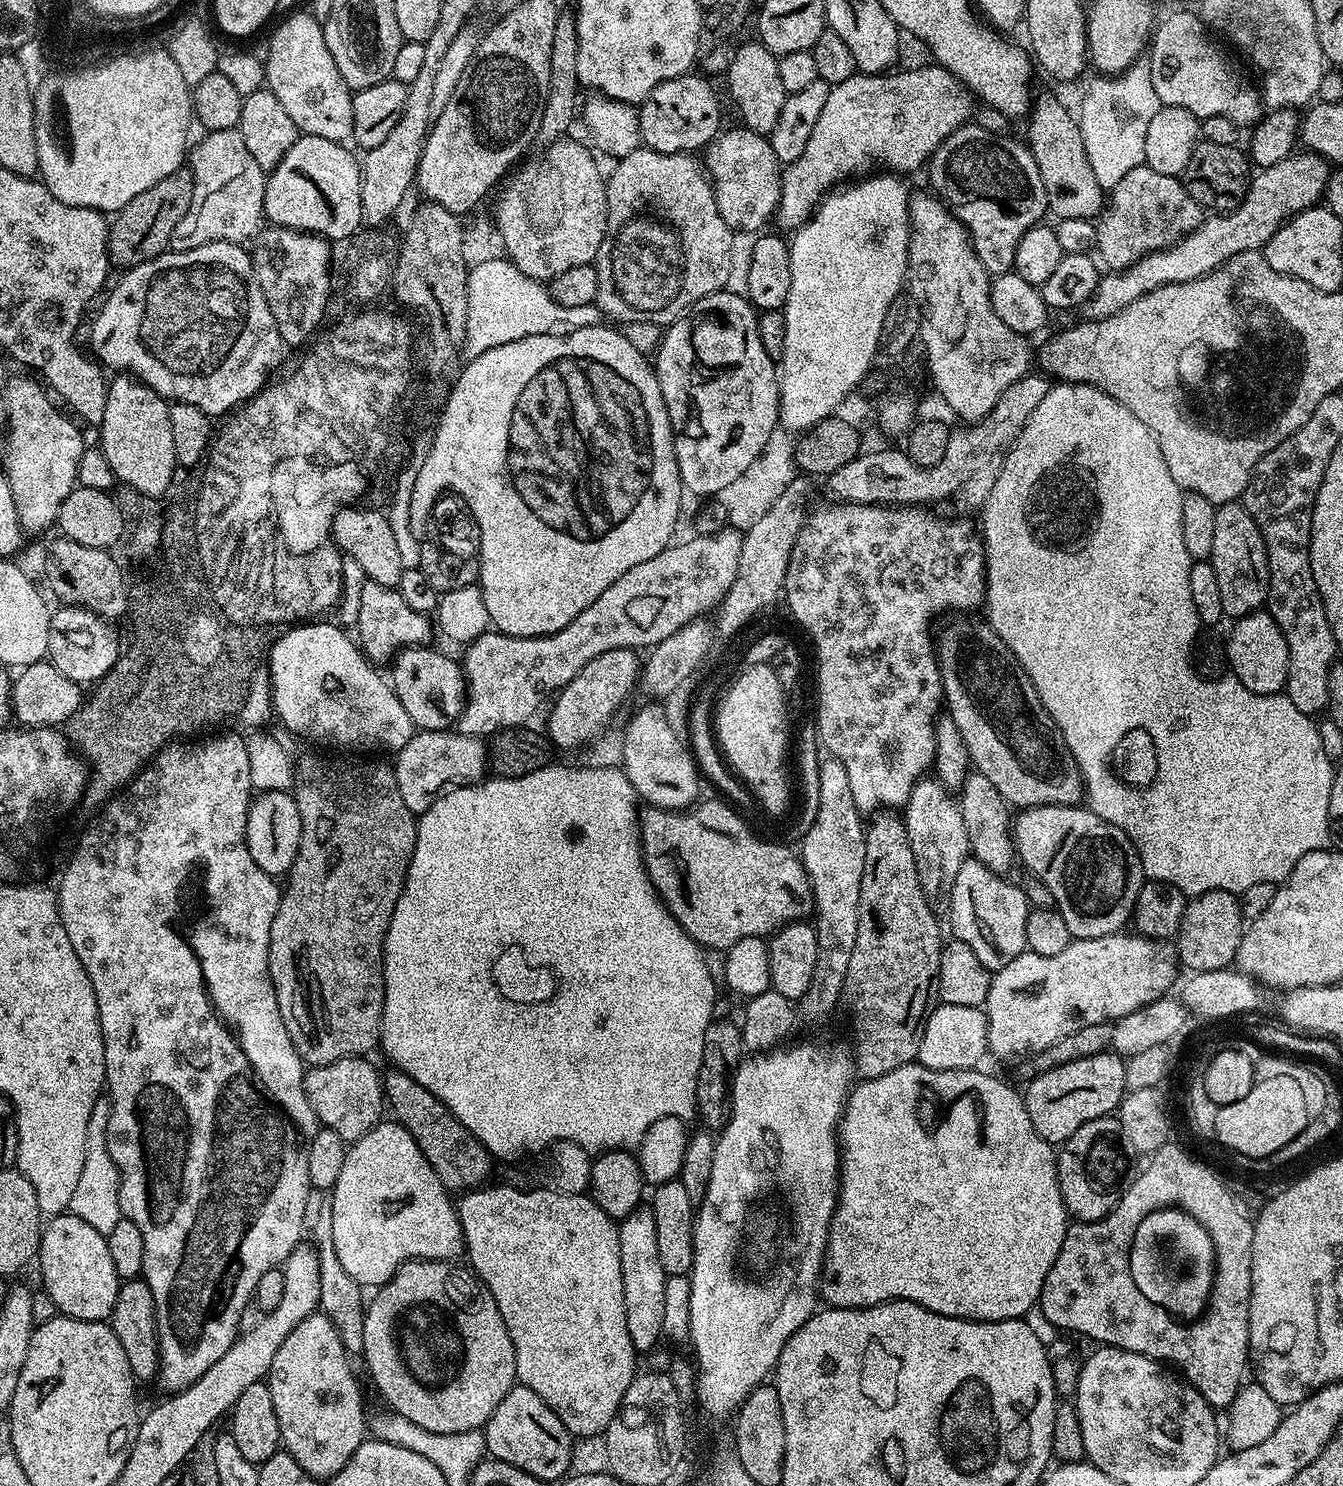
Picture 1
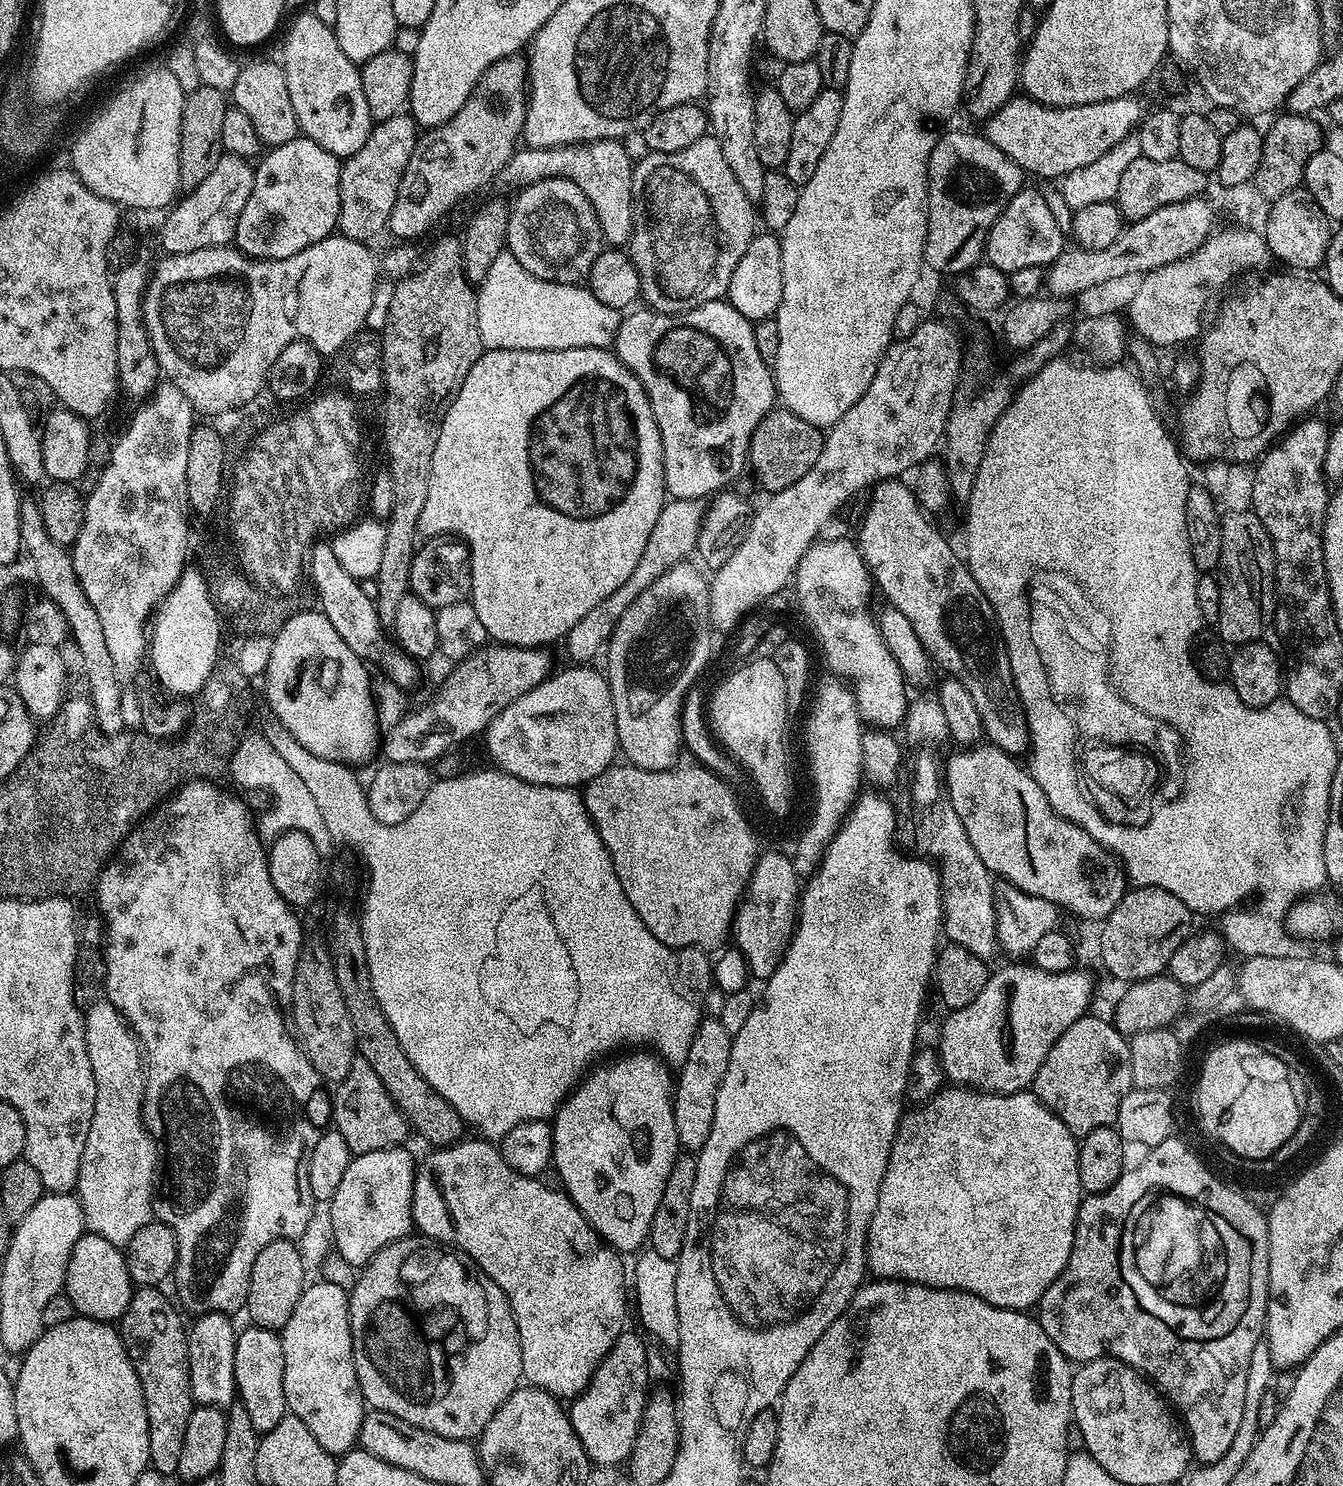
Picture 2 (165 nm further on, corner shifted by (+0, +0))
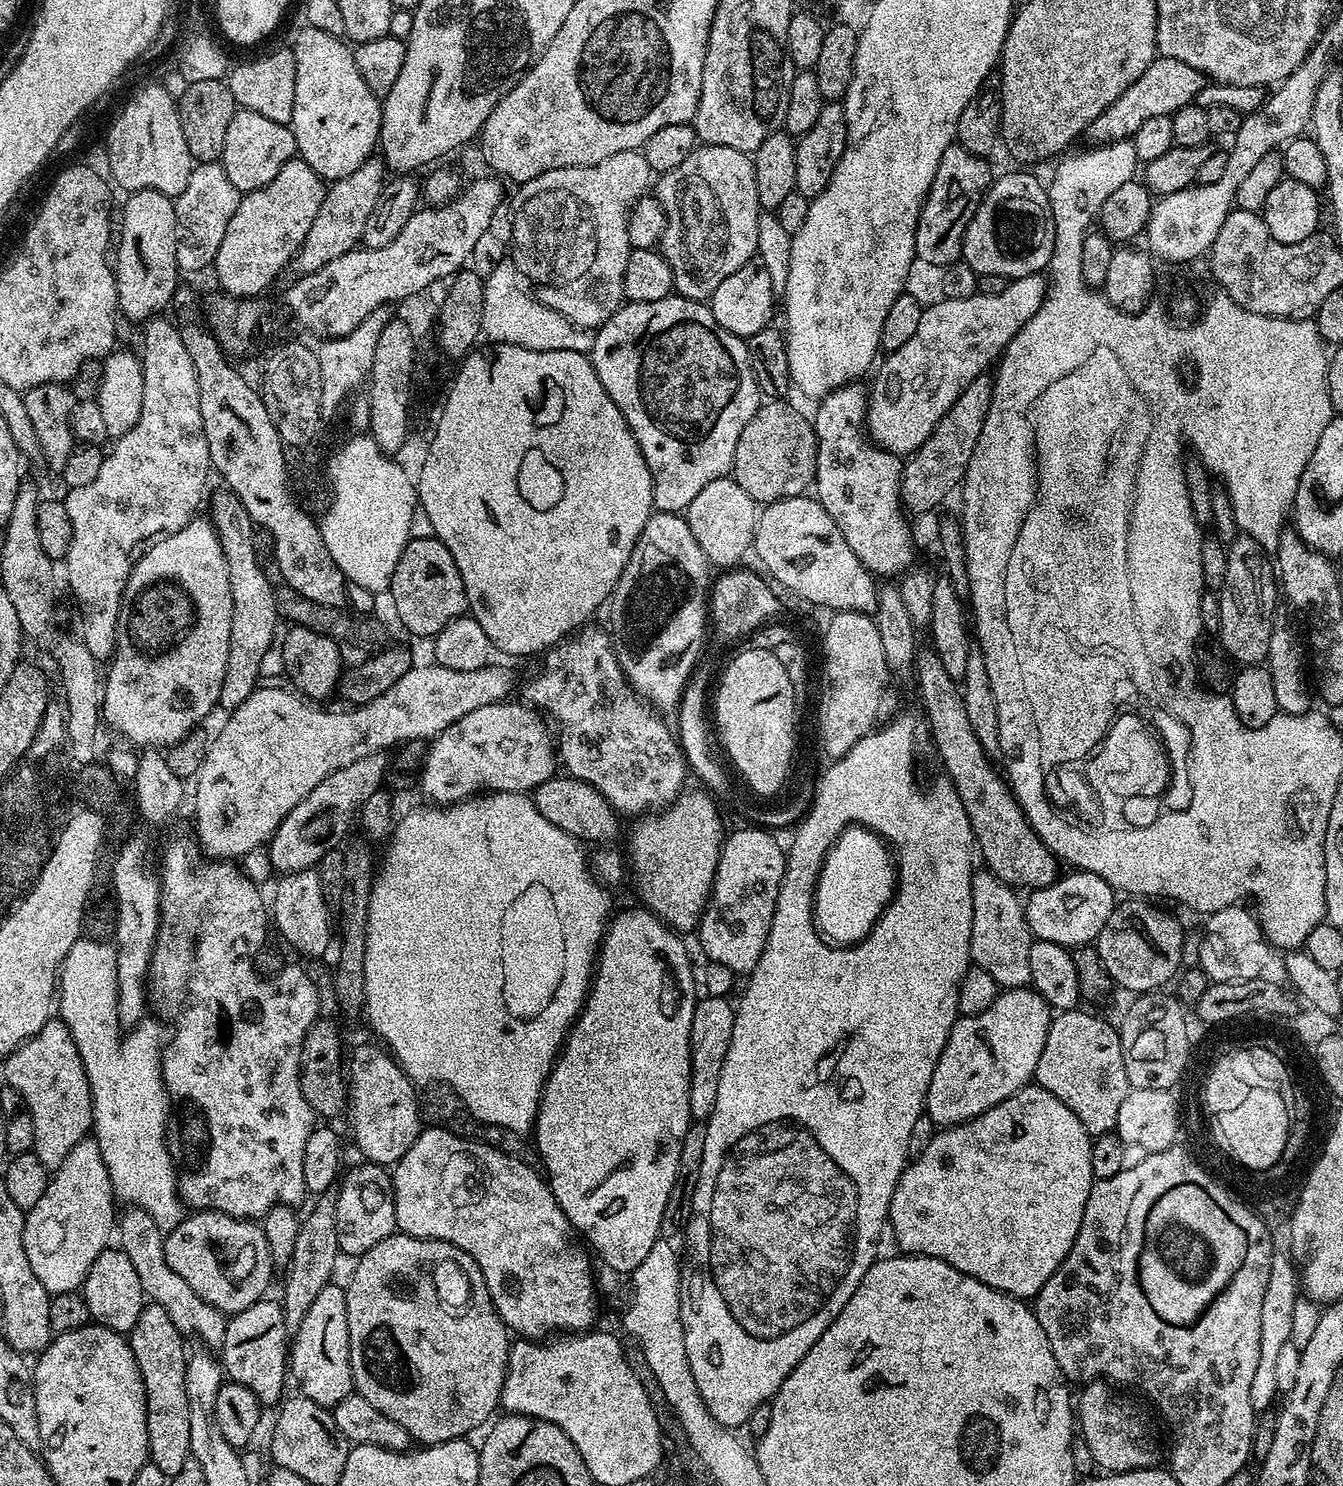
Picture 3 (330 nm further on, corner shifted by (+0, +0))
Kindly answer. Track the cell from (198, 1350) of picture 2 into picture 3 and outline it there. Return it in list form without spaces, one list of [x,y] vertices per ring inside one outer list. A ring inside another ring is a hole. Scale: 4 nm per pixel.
[[[127,1207],[118,1220],[118,1240],[119,1236],[119,1247],[133,1263],[145,1297],[162,1306],[174,1326],[178,1327],[181,1335],[199,1334],[204,1341],[213,1342],[213,1344],[223,1340],[228,1321],[225,1313],[203,1302],[202,1298],[199,1298],[198,1294],[191,1289],[190,1284],[167,1265],[164,1248],[165,1235],[163,1229],[154,1222],[154,1218],[141,1208]]]

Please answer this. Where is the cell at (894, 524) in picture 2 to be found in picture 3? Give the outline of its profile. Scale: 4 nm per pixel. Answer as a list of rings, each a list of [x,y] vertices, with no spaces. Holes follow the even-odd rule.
[[[853,382],[835,388],[830,394],[819,397],[814,415],[816,430],[816,479],[814,496],[828,511],[830,518],[842,530],[850,550],[868,567],[868,571],[880,576],[899,577],[915,561],[918,548],[912,541],[909,517],[900,503],[900,479],[904,477],[904,460],[885,448],[877,448],[866,435],[868,393],[863,383]]]

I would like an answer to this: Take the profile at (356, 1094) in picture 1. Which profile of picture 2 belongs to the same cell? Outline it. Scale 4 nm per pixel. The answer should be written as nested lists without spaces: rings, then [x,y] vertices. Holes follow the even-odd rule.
[[[359,1058],[352,1061],[350,1074],[335,1085],[336,1097],[332,1100],[332,1120],[335,1131],[346,1138],[346,1146],[354,1154],[369,1152],[370,1150],[382,1150],[383,1148],[399,1148],[405,1143],[404,1139],[410,1136],[410,1129],[404,1115],[398,1110],[398,1106],[386,1094],[386,1086],[374,1074],[370,1062]]]

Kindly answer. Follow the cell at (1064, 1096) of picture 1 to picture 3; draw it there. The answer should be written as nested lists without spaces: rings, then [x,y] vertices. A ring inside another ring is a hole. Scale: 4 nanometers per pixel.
[[[1064,1010],[1053,1015],[1034,1080],[1041,1088],[1050,1090],[1058,1102],[1074,1110],[1078,1122],[1095,1138],[1115,1129],[1122,1098],[1126,1098],[1130,1085],[1117,1025],[1107,1024],[1092,1012],[1080,1011]]]

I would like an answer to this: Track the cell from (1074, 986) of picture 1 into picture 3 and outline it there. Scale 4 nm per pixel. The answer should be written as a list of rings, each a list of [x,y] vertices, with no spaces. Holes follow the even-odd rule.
[[[1026,987],[1009,988],[1001,991],[1000,995],[996,997],[996,1001],[990,1006],[990,1010],[982,1010],[982,1014],[960,1016],[957,1019],[956,1025],[950,1030],[950,1038],[942,1050],[942,1058],[938,1058],[938,1066],[934,1066],[934,1078],[930,1078],[930,1090],[926,1094],[926,1102],[924,1103],[926,1114],[930,1119],[940,1128],[955,1128],[968,1120],[974,1119],[976,1116],[981,1116],[986,1110],[998,1106],[998,1102],[1002,1102],[1006,1098],[1013,1096],[1019,1088],[1025,1087],[1035,1077],[1038,1058],[1042,1058],[1042,1046],[1046,1046],[1046,1034],[1052,1025],[1053,1015],[1053,1009],[1048,1007],[1045,1000],[1031,987]]]

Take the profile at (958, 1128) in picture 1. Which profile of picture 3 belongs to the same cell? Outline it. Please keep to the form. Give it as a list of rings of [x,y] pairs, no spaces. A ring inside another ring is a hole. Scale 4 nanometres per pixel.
[[[1035,1082],[1019,1088],[1013,1096],[998,1102],[998,1106],[986,1110],[981,1116],[976,1116],[955,1128],[940,1128],[930,1146],[926,1146],[926,1150],[922,1150],[922,1154],[905,1167],[904,1173],[898,1178],[898,1186],[894,1186],[887,1223],[890,1225],[890,1232],[892,1228],[892,1236],[896,1239],[897,1246],[900,1247],[897,1249],[904,1254],[938,1258],[954,1266],[954,1270],[970,1278],[978,1278],[978,1282],[999,1292],[1006,1292],[1009,1296],[1034,1298],[1042,1290],[1042,1286],[1046,1286],[1054,1270],[1062,1266],[1066,1254],[1070,1254],[1070,1246],[1074,1246],[1074,1238],[1078,1238],[1082,1214],[1086,1210],[1086,1198],[1090,1198],[1090,1190],[1094,1183],[1090,1166],[1092,1142],[1093,1137],[1088,1135],[1082,1122],[1078,1122],[1074,1110],[1058,1102],[1058,1098],[1050,1094],[1050,1090],[1041,1088]]]

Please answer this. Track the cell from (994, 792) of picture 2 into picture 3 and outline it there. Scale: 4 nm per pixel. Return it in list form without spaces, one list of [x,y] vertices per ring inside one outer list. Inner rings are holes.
[[[920,646],[916,650],[914,683],[924,703],[923,719],[926,728],[932,731],[936,752],[944,759],[943,771],[958,790],[962,806],[970,818],[972,835],[978,852],[984,855],[987,871],[992,872],[1005,884],[1019,886],[1024,890],[1044,888],[1058,878],[1058,861],[1052,851],[1038,838],[1038,834],[1024,819],[1020,803],[1012,794],[1011,787],[1003,775],[992,769],[964,705],[961,685],[942,667],[942,658],[931,646]]]

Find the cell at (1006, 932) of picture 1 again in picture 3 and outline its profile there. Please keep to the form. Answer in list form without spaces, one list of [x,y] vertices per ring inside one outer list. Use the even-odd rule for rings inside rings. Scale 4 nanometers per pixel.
[[[1072,870],[1069,873],[1044,888],[1029,891],[1024,913],[1035,939],[1058,942],[1058,946],[1071,950],[1091,945],[1098,938],[1102,926],[1106,926],[1106,918],[1116,908],[1118,896],[1099,872]]]

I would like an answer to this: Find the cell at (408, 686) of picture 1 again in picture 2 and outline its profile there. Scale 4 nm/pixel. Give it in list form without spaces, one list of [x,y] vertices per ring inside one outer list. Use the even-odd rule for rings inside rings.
[[[317,542],[312,545],[306,557],[306,576],[307,579],[312,579],[312,584],[316,587],[316,596],[320,599],[319,611],[323,612],[326,618],[330,618],[330,623],[334,626],[334,630],[338,630],[342,642],[346,642],[346,646],[350,646],[350,650],[354,650],[354,654],[358,654],[365,662],[371,662],[380,656],[380,668],[384,671],[381,673],[391,680],[397,689],[414,687],[417,661],[398,646],[384,648],[386,628],[380,623],[376,613],[375,599],[362,590],[359,580],[346,574],[346,570],[342,570],[342,562],[338,562],[331,543]]]

